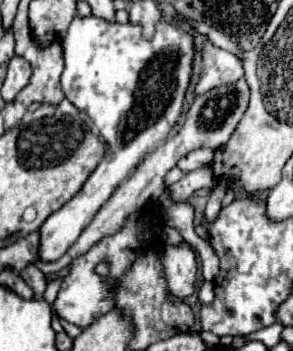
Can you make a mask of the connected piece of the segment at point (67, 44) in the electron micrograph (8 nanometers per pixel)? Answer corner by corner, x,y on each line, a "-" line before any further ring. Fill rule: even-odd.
76,16
68,28
68,34
62,42
64,50
64,72
62,72
62,90
66,98
80,110
90,116
94,126
100,132
100,138
106,142
106,154
104,160
94,168
90,178
84,182
80,192
64,204
60,210
50,214
46,222
40,226
40,258
50,262
58,260
80,236
80,232
90,224
94,214
108,202
108,198
114,194
114,190
140,166
140,162
146,158
150,150
154,150
158,144
162,144
170,130
176,126
180,114
186,90
190,86
192,78
192,62
196,54
196,42
190,32
180,30
174,24
158,22
154,36
148,40
142,36
142,26
126,22
106,22
104,18
88,16
80,18

